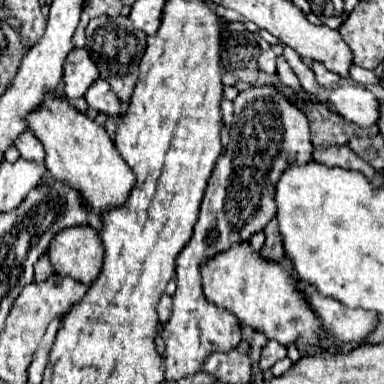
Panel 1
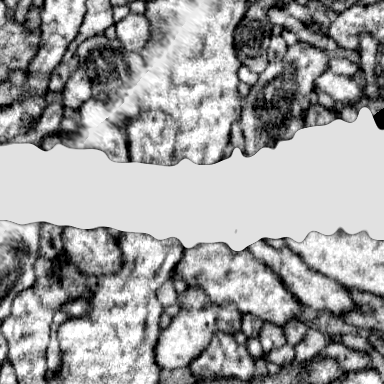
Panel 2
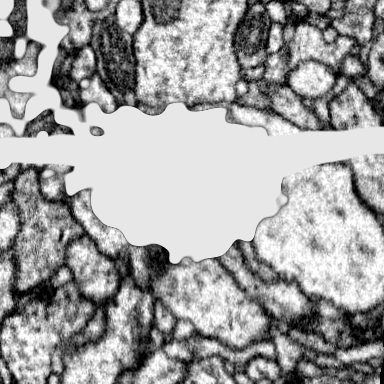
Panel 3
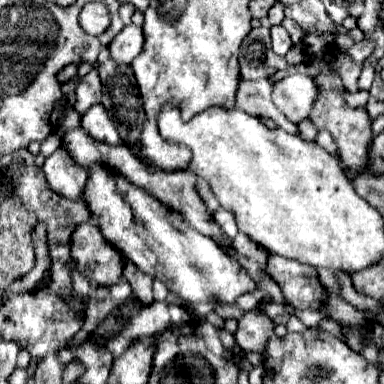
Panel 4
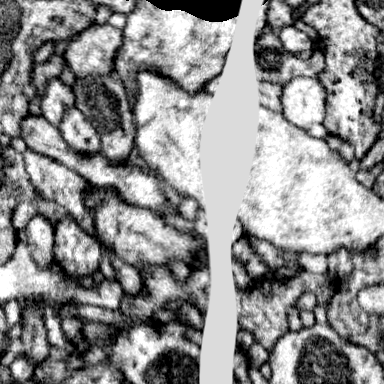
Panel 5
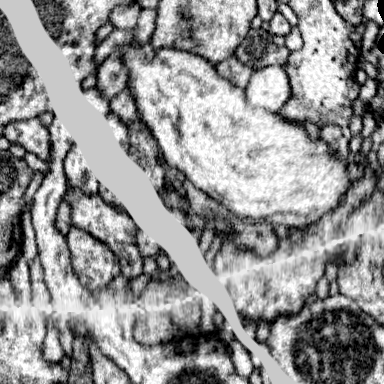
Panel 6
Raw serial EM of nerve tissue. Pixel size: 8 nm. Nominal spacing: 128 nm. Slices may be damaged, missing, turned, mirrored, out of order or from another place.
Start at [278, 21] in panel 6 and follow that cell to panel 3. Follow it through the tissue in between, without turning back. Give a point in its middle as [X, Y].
[275, 39]

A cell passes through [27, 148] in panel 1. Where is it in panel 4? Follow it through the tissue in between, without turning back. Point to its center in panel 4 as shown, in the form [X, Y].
[66, 177]

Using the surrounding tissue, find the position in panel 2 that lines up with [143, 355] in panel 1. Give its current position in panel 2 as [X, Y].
[149, 346]

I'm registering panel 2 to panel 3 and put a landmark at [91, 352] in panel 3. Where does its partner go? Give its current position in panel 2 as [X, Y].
[96, 327]

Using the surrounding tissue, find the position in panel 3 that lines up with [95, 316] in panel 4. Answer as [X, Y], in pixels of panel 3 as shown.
[96, 331]

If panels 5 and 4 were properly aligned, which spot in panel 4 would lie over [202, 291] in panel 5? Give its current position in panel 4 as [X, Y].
[217, 294]

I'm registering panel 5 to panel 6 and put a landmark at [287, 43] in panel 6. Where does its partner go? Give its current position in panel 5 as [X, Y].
[305, 54]

